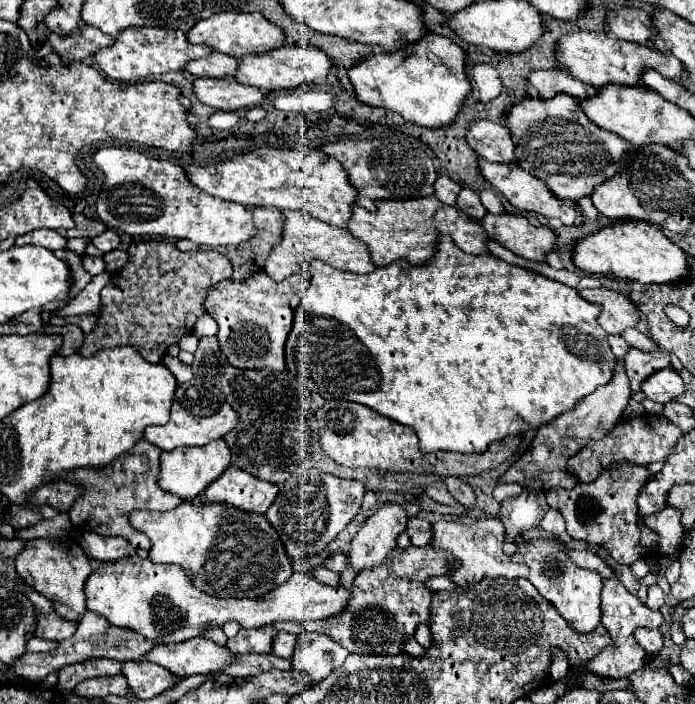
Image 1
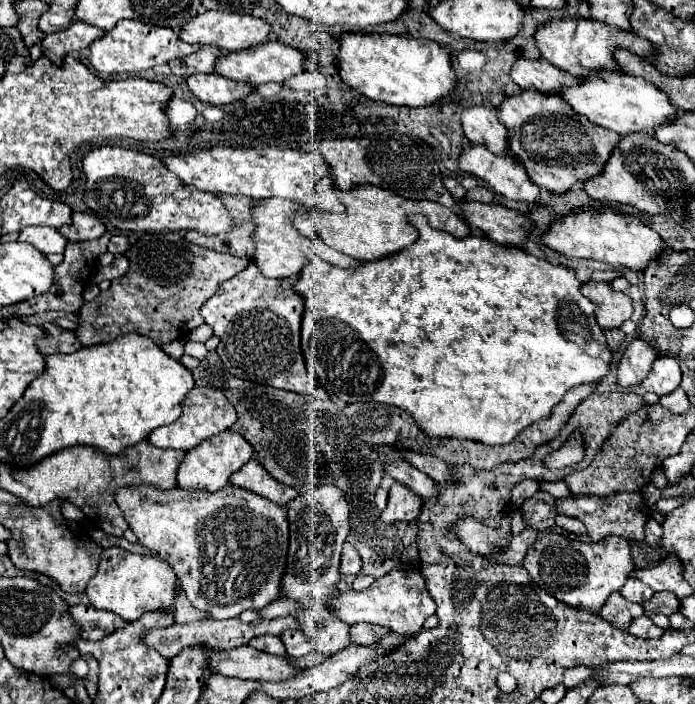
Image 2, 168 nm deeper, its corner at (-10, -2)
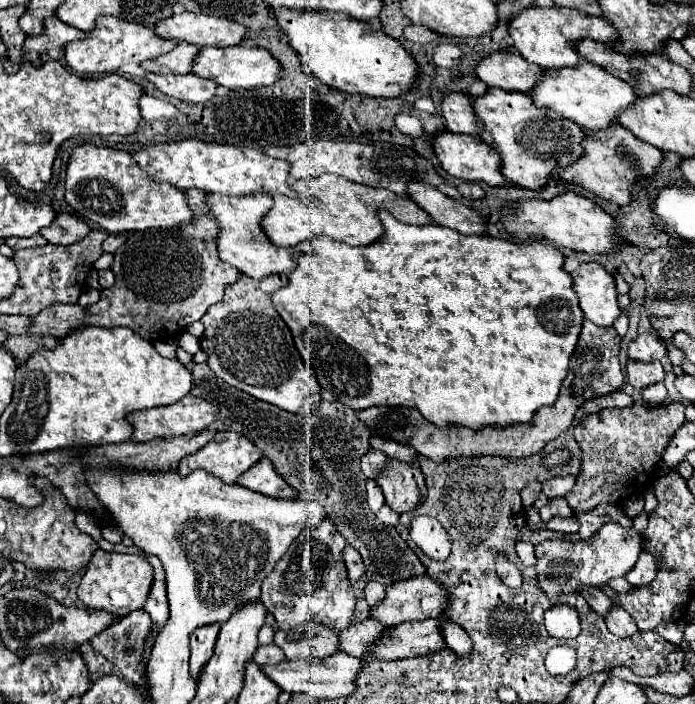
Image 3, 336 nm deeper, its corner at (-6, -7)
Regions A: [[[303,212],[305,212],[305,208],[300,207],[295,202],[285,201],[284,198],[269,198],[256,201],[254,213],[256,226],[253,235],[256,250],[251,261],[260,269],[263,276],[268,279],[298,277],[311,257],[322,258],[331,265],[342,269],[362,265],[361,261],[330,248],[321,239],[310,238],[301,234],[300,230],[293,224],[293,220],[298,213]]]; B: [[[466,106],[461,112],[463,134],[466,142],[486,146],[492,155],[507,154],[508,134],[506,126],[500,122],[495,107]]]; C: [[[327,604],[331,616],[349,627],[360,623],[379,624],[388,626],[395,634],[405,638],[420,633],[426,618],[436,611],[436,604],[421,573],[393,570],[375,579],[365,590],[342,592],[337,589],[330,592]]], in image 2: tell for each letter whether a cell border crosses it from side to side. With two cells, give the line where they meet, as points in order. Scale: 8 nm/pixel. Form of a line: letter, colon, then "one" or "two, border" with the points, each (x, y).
A: one
B: one
C: one

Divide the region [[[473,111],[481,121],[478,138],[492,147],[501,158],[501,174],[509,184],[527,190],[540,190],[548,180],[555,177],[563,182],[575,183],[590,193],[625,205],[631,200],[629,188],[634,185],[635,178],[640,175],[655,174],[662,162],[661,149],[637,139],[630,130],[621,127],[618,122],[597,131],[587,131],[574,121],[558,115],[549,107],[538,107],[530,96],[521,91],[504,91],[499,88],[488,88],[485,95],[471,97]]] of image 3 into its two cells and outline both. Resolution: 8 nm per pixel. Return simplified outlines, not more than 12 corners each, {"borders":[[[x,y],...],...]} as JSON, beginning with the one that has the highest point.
{"borders":[[[526,93],[471,97],[509,184],[540,190],[587,130]],[[618,122],[582,138],[556,177],[625,205],[661,149]]]}

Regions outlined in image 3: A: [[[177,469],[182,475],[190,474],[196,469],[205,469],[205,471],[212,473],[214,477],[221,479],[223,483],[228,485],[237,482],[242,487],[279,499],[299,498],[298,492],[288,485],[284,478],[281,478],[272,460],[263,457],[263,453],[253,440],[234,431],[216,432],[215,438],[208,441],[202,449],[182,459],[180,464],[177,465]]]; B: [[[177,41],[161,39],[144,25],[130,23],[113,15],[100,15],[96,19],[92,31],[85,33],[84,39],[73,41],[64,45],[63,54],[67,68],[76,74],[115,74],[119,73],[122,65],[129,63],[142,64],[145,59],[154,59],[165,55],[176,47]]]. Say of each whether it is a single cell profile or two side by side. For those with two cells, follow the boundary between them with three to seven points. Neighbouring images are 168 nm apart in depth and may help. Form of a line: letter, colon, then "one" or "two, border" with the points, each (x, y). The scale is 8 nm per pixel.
A: two, border (263, 458), (260, 458), (250, 466), (237, 481)
B: one

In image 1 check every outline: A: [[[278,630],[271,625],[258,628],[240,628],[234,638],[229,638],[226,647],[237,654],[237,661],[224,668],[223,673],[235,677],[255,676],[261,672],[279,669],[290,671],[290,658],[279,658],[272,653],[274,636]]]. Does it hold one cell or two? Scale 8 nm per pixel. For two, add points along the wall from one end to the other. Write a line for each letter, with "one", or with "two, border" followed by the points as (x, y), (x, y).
A: two, border (271, 653), (251, 652), (237, 655)

